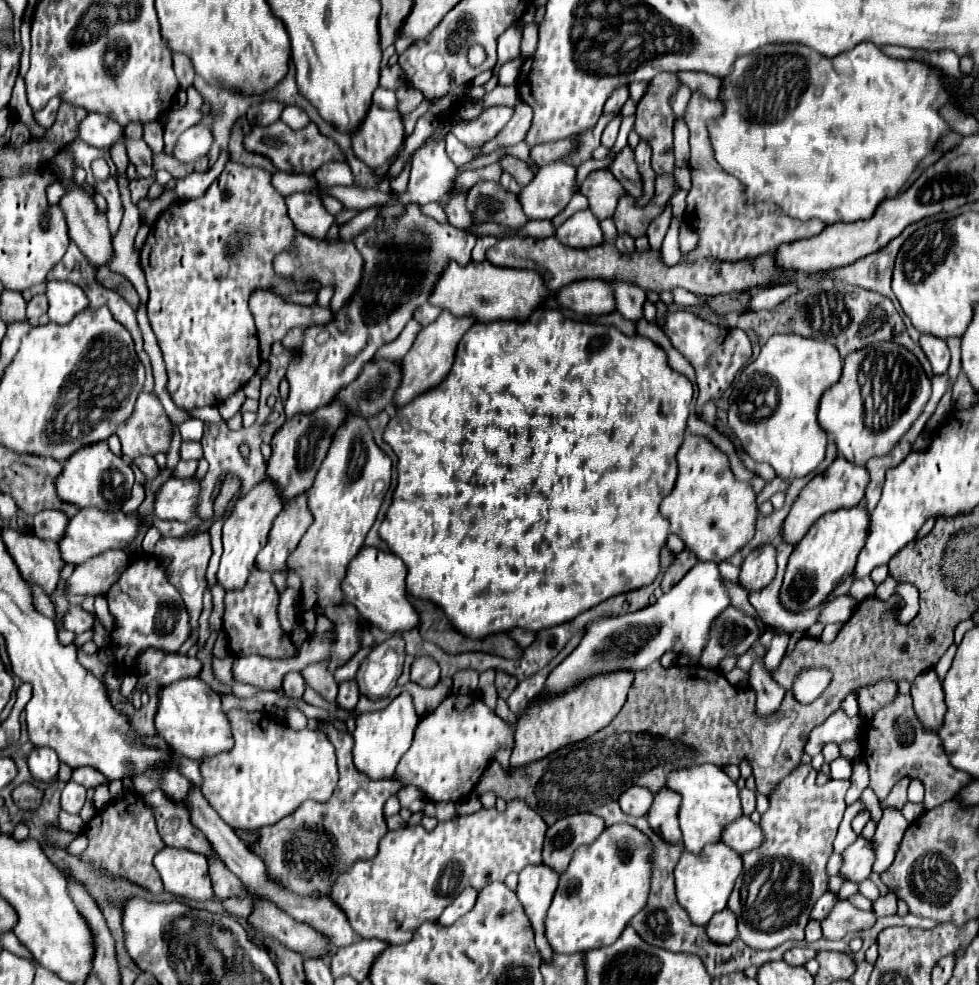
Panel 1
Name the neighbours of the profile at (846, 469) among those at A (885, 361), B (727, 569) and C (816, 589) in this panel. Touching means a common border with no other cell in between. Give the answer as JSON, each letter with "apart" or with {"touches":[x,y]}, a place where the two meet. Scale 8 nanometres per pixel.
{"A":{"touches":[851,461]},"B":"apart","C":{"touches":[823,515]}}

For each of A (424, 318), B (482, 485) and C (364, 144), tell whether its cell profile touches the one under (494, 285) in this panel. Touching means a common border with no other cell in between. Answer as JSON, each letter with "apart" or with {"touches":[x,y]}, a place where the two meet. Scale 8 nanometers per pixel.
{"A":{"touches":[435,305]},"B":{"touches":[508,319]},"C":"apart"}

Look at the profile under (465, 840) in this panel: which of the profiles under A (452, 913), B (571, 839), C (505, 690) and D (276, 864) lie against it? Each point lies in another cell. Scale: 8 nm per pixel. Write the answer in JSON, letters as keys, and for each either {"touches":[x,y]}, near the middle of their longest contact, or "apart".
{"A":{"touches":[456,897]},"B":{"touches":[543,844]},"C":"apart","D":{"touches":[357,861]}}

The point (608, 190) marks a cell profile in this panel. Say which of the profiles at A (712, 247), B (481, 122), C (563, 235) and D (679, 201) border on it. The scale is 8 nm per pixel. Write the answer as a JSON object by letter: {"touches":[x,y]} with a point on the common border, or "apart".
{"A":"apart","B":"apart","C":{"touches":[593,214]},"D":"apart"}

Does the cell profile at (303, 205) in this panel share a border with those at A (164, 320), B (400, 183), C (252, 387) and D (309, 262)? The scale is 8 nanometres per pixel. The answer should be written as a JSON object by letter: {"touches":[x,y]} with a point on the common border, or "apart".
{"A":{"touches":[288,215]},"B":"apart","C":"apart","D":{"touches":[309,235]}}

